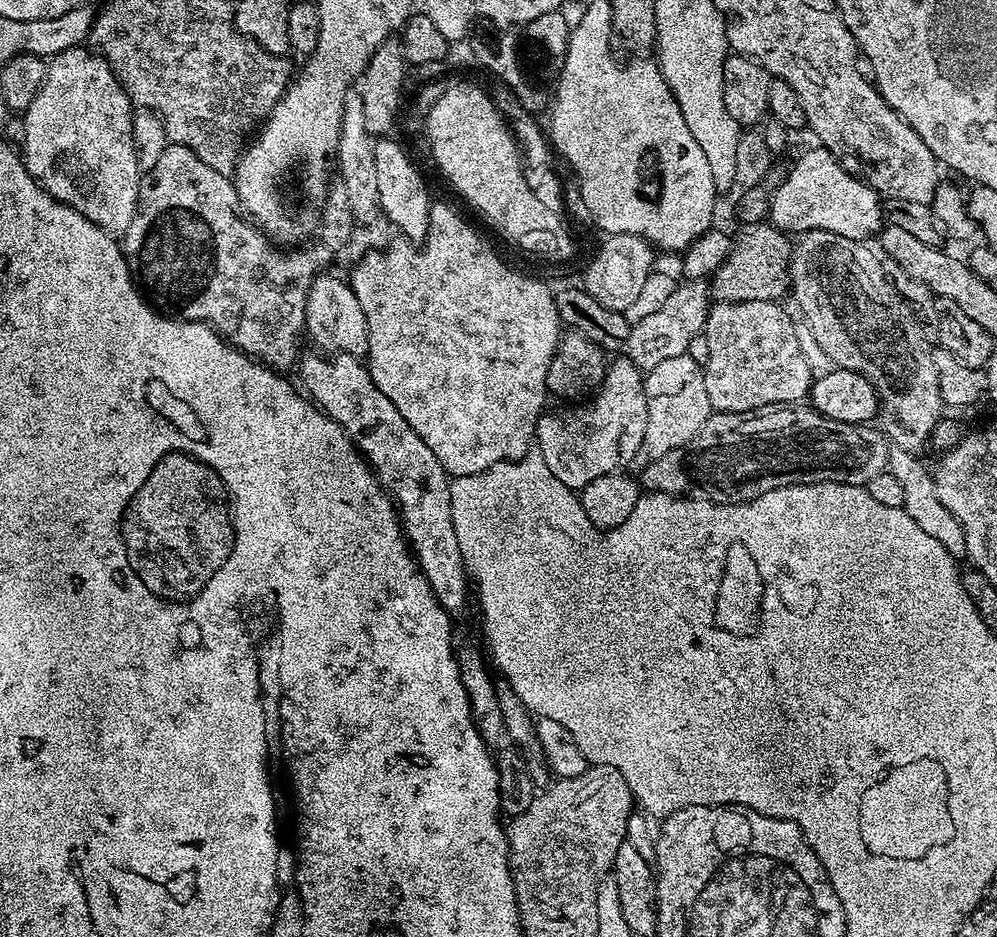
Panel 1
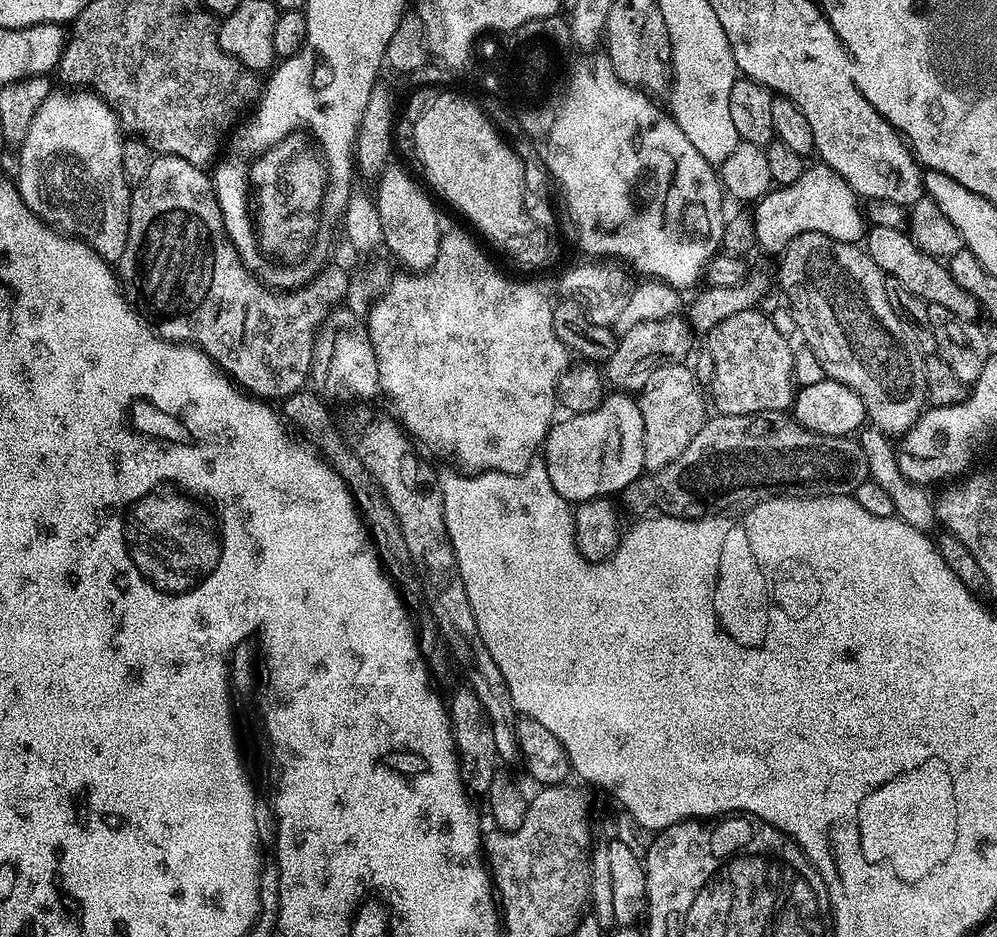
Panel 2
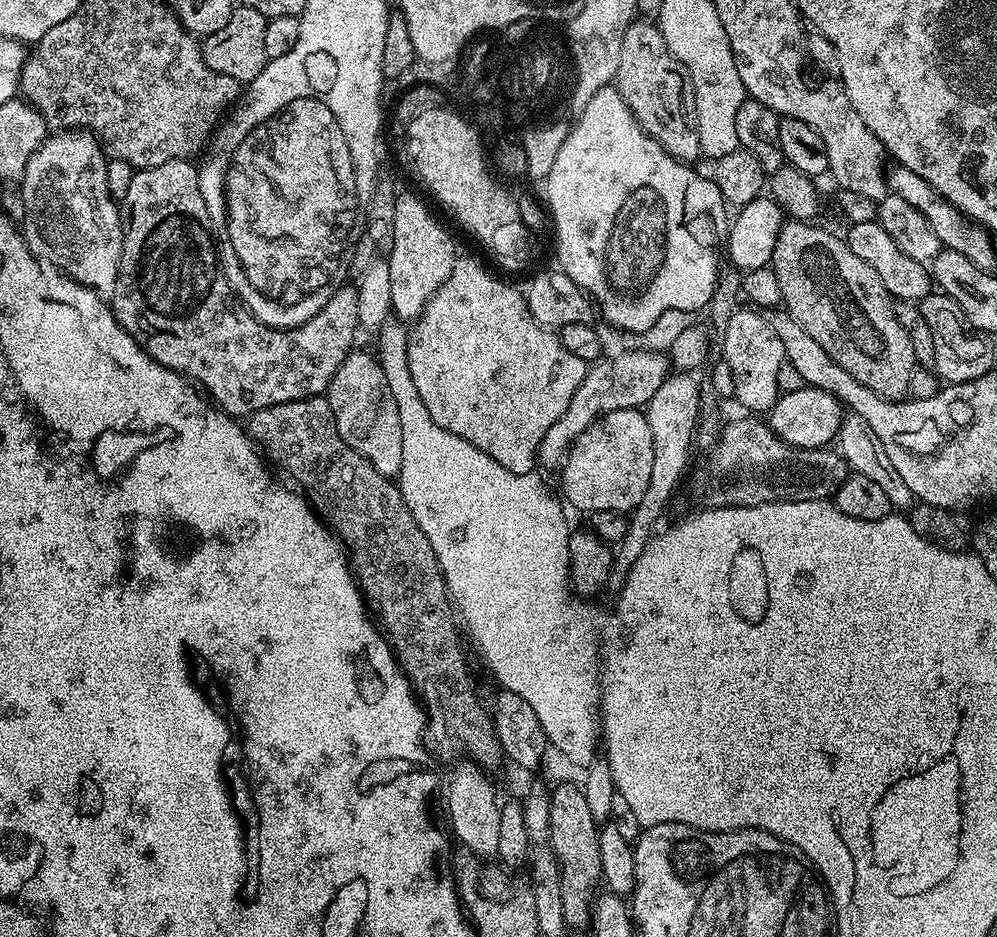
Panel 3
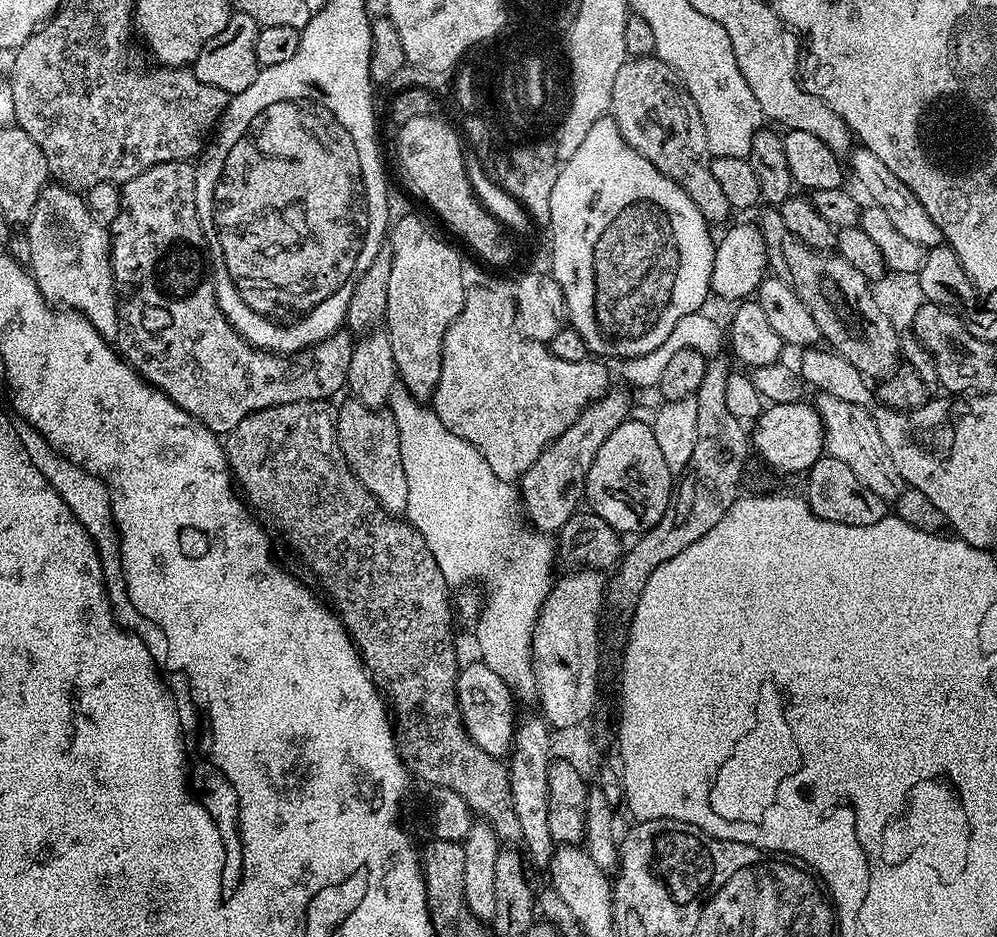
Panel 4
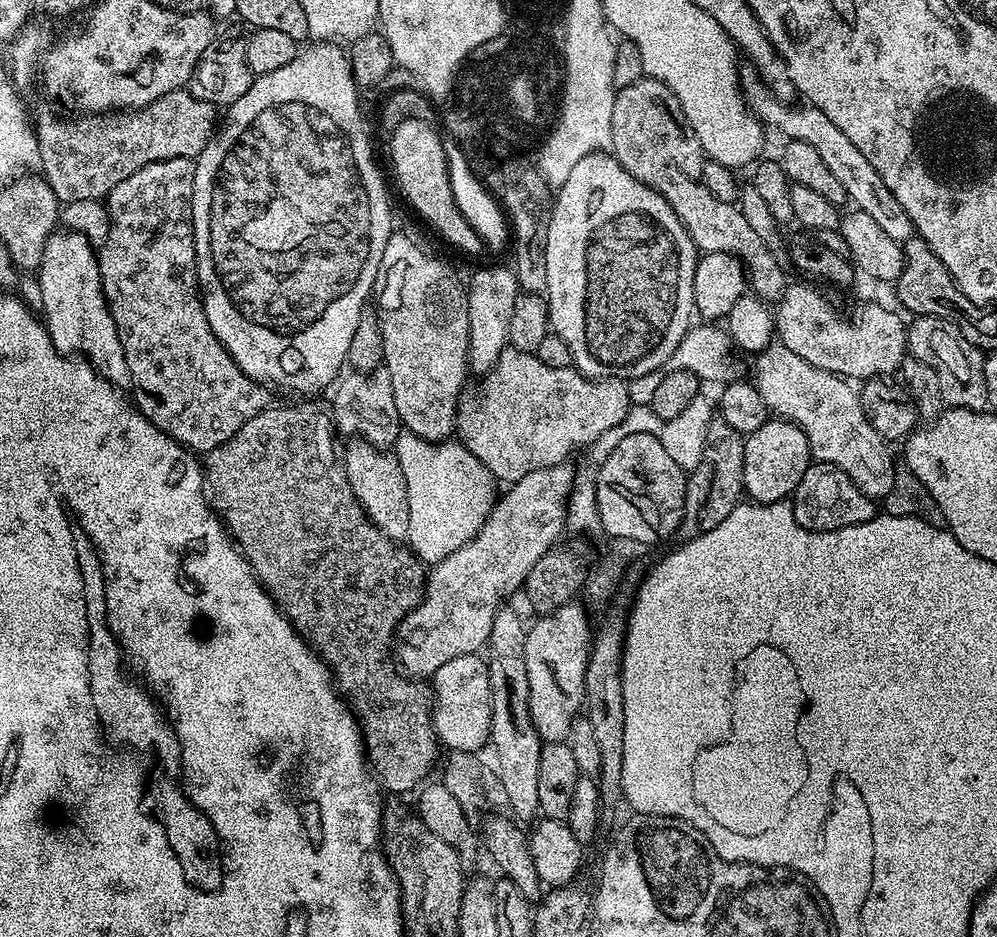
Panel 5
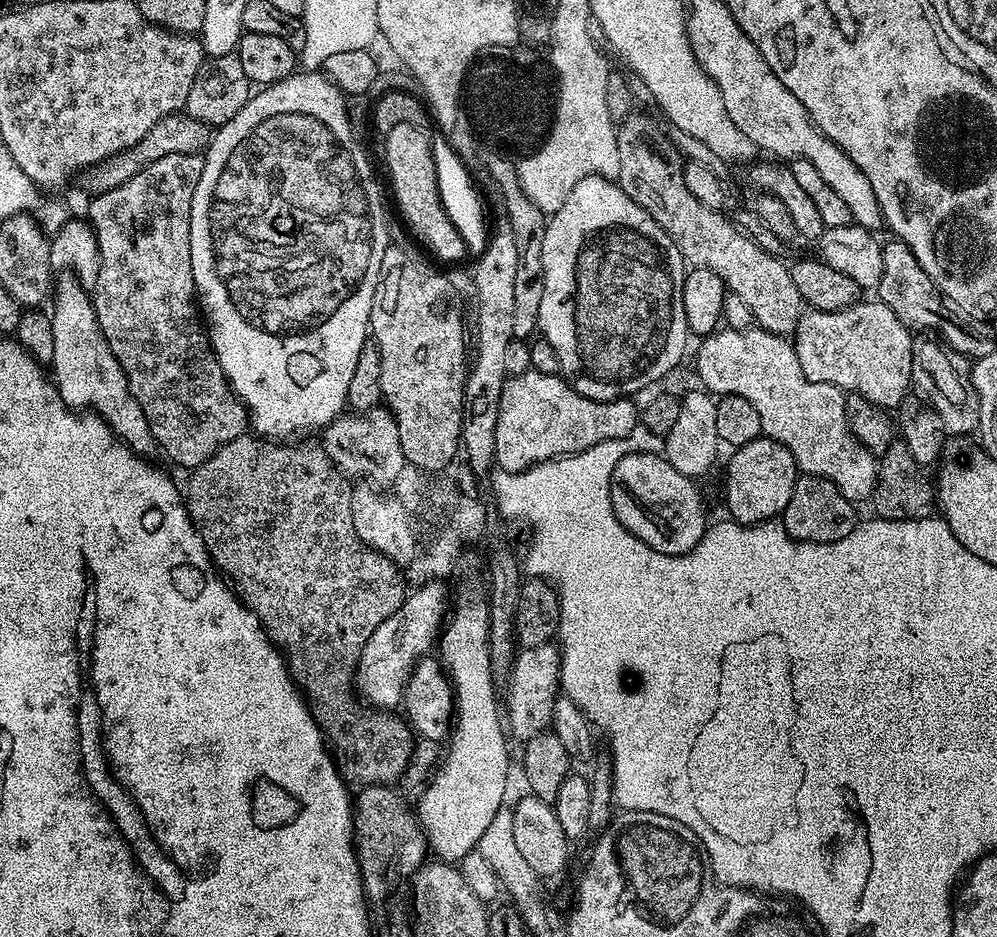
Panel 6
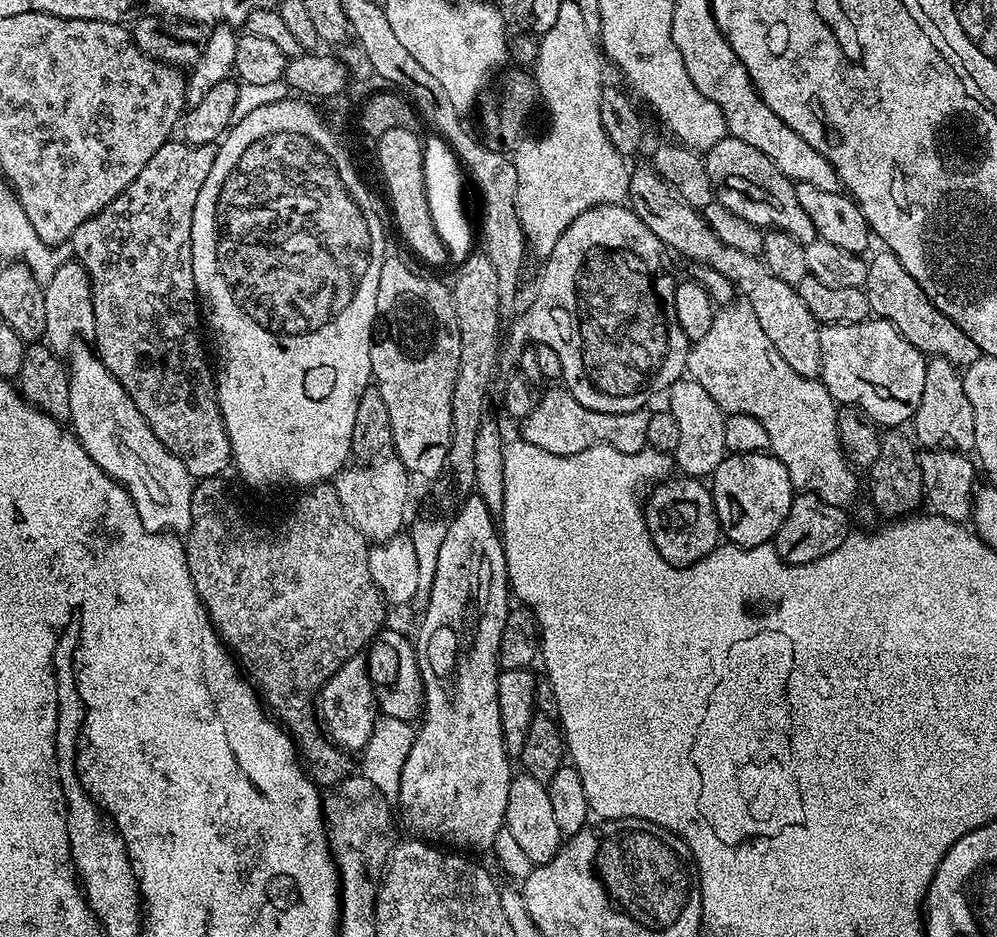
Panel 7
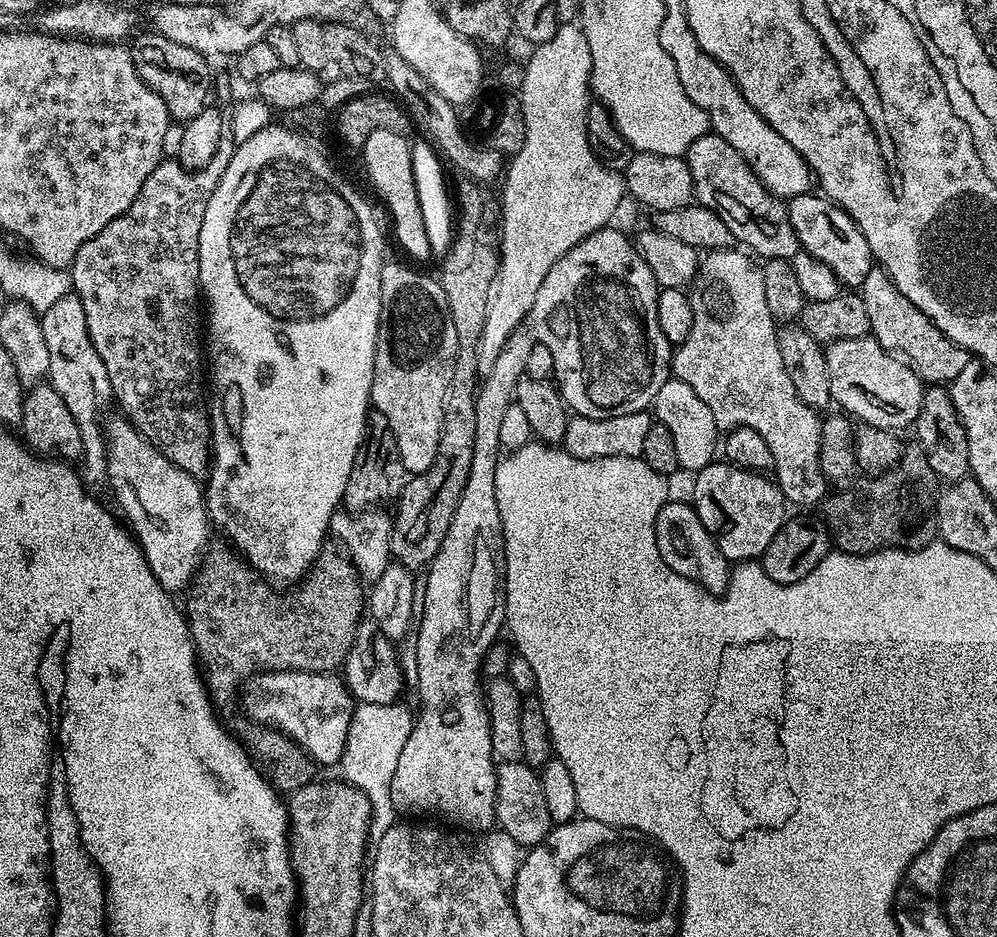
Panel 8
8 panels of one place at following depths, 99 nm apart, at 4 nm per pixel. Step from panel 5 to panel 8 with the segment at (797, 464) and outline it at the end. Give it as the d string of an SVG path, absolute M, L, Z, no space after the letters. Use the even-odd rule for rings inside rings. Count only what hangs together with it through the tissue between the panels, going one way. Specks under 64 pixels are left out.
M728 462L707 464L695 473L690 503L696 509L702 526L718 542L718 550L730 562L756 562L764 555L770 538L778 534L786 519L786 501L775 479L759 471L748 471Z

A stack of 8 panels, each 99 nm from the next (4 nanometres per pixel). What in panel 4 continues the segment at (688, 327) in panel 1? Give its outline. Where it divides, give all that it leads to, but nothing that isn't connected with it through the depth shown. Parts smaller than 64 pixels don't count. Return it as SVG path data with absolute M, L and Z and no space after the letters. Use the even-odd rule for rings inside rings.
M609 390L599 400L588 404L586 410L582 410L582 414L577 420L553 444L546 446L546 450L542 450L542 454L538 454L538 459L534 461L534 466L530 466L530 470L518 482L518 492L523 513L527 521L537 531L545 534L557 533L568 518L577 512L583 499L586 474L594 462L594 454L598 454L598 446L602 446L602 442L606 442L606 438L610 434L614 434L614 430L618 430L618 426L622 426L624 420L629 419L631 412L628 411L631 408L632 400L626 393Z

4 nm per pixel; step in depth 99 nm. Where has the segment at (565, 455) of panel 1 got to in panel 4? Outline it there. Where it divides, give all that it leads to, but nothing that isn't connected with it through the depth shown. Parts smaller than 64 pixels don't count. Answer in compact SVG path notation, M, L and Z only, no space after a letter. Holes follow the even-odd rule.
M629 418L598 446L594 462L586 474L583 499L618 533L648 532L669 515L674 500L674 473L662 458L658 438L654 438L651 423Z

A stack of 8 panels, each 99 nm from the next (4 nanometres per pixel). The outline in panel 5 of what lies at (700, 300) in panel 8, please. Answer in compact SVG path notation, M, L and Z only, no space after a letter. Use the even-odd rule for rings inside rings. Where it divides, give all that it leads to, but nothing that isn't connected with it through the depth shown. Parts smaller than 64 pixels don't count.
M773 342L767 348L763 348L755 360L754 385L762 396L762 402L773 417L790 420L804 431L806 442L810 442L813 461L838 466L838 470L845 472L850 482L854 482L854 486L862 490L862 494L873 498L883 498L890 494L890 486L894 486L898 464L892 461L892 456L888 453L889 445L880 437L878 430L870 426L860 405L859 391L845 377L835 376L832 372L810 366L810 362L798 358L794 350L786 350L786 346L779 342Z

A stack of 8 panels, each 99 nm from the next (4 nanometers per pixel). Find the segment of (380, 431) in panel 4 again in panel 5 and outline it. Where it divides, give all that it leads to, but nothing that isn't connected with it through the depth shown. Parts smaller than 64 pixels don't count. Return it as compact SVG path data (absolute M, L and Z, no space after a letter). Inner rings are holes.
M352 438L342 448L344 473L372 524L382 530L390 539L400 542L410 530L410 498L406 494L406 478L395 454L386 455L370 441Z

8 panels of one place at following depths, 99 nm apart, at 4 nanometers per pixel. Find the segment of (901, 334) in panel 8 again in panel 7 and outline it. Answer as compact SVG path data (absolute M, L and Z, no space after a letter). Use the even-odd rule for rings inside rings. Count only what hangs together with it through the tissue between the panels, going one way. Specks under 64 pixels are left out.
M880 250L873 260L867 261L868 273L863 282L863 290L868 296L869 309L879 319L889 320L895 328L910 342L919 352L923 352L932 358L948 360L951 364L957 366L967 366L979 356L981 350L974 346L974 342L968 335L955 324L949 316L942 314L914 278L906 274L906 266L898 262L898 258L893 252Z

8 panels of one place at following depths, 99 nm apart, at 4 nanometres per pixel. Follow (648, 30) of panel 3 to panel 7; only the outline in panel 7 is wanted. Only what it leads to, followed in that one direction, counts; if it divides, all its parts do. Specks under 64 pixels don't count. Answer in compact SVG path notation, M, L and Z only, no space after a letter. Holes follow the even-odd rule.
M645 166L631 169L626 200L632 211L638 214L638 218L642 218L642 222L646 222L646 226L654 230L656 237L664 243L665 249L672 251L673 248L686 259L692 260L693 265L705 264L718 270L718 274L730 278L737 293L754 310L754 318L758 318L758 326L762 326L766 338L770 338L774 350L782 354L786 366L790 366L794 374L809 378L819 377L821 325L814 318L814 314L810 314L806 302L802 302L793 285L774 278L763 259L742 254L742 250L734 250L734 246L726 246L726 242L722 242L722 238L718 238L718 234L710 230L703 215L684 203L655 168Z

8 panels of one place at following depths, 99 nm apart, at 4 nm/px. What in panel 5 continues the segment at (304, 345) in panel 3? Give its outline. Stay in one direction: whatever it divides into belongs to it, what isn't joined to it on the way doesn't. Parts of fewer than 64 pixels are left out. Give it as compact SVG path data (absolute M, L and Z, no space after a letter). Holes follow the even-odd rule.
M170 158L169 160L159 160L150 166L142 166L126 182L118 182L114 190L110 190L106 197L106 207L110 218L110 230L106 242L98 252L100 262L100 281L104 287L104 297L108 303L110 314L114 318L114 326L118 330L118 338L122 342L122 354L126 354L126 366L130 366L130 389L131 399L135 407L140 409L147 420L158 430L165 432L170 438L174 438L183 448L188 449L193 454L206 454L222 442L226 442L238 429L254 414L261 412L263 408L269 407L273 403L272 396L265 385L259 384L257 380L250 379L245 372L230 358L226 346L222 346L220 339L210 330L210 322L206 322L204 313L204 301L200 295L200 285L196 279L196 246L192 243L192 187L194 186L195 163L186 158Z

